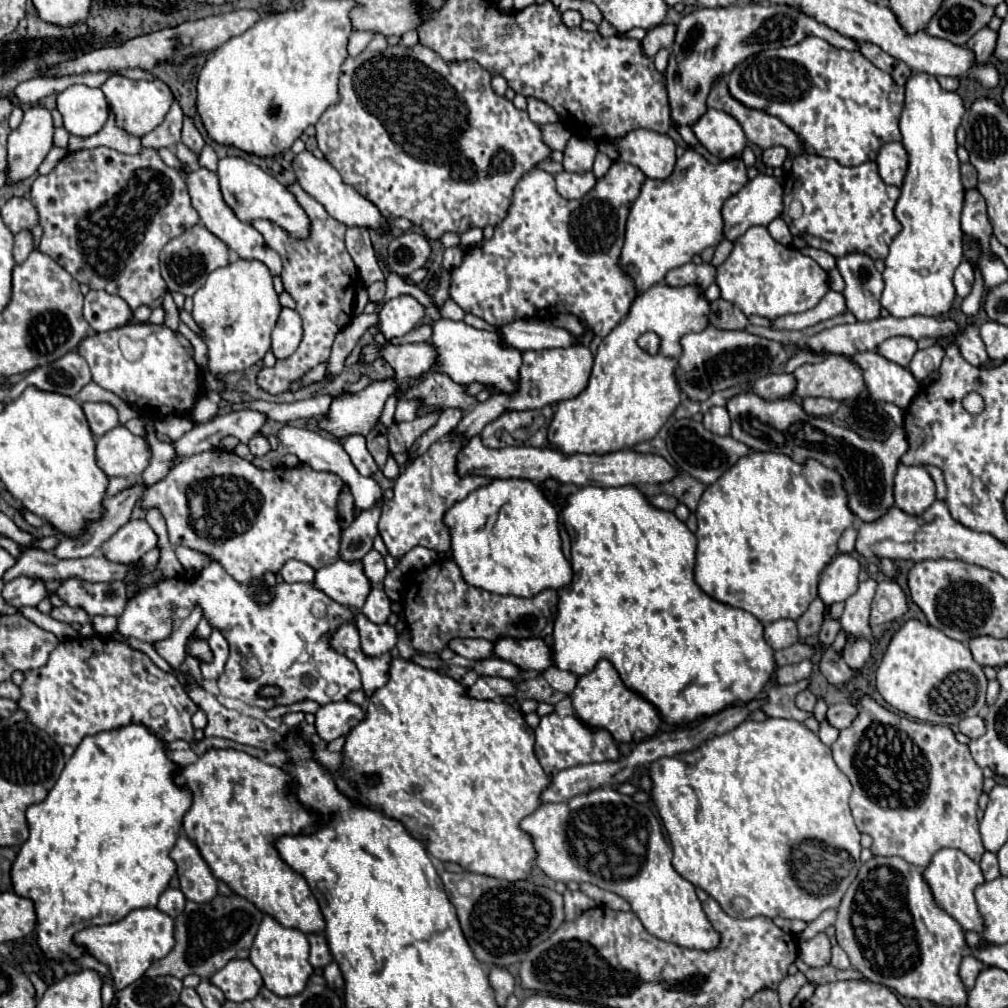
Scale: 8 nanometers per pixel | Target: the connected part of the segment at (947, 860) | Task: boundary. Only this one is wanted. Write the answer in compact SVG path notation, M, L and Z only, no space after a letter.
M943 848L935 854L935 858L931 860L931 864L927 866L927 870L923 872L923 878L927 880L927 884L931 886L931 892L935 896L935 902L945 910L949 912L961 926L965 932L977 932L981 934L985 930L985 924L983 924L983 918L977 910L977 904L975 904L975 888L981 886L985 880L983 880L983 874L981 874L981 868L979 864L975 864L967 854L963 854L961 850L955 850L955 848Z

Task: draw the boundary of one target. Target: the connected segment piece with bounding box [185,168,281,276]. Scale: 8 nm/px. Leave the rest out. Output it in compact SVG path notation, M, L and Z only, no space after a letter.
M185 168L185 170L187 170L185 176L187 176L187 188L189 188L189 196L191 196L193 208L199 212L199 218L205 224L205 228L209 232L213 232L219 240L223 240L233 252L237 252L239 258L243 258L243 260L259 260L259 262L263 262L269 268L269 272L273 276L279 276L281 274L281 258L279 258L279 254L265 244L263 236L249 222L241 222L235 216L235 212L225 204L225 200L221 196L217 174L209 172L205 168L199 168L199 170Z

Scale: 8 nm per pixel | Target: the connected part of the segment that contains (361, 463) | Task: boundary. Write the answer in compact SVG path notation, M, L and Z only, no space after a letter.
M355 436L345 440L345 452L349 454L353 466L359 470L361 476L373 476L377 472L377 466L365 446L365 436Z

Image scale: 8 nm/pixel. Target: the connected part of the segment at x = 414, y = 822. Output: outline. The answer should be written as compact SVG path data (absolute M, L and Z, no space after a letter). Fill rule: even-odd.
M393 658L391 668L389 668L389 682L373 692L373 696L369 698L369 706L367 706L367 718L363 722L359 722L359 726L355 726L355 730L351 730L351 734L347 734L347 742L343 748L343 756L345 756L343 768L345 768L347 776L351 778L351 784L371 802L371 806L377 806L389 818L397 818L399 822L403 822L415 838L419 838L427 844L427 852L433 858L437 858L441 862L455 862L467 872L475 872L475 874L493 876L499 880L513 882L513 880L529 880L531 878L529 874L531 874L535 860L537 860L537 850L533 846L533 838L531 838L531 834L527 834L525 830L519 828L519 822L523 818L527 818L529 814L533 814L543 804L541 794L551 784L551 776L541 768L533 748L535 748L535 732L531 726L527 726L523 712L519 712L511 704L507 704L503 700L499 700L499 702L481 700L479 702L479 700L467 698L465 686L461 686L457 680L453 680L449 676L441 676L435 670L421 668L409 660ZM367 774L379 774L381 782L377 786L367 786L365 784Z

